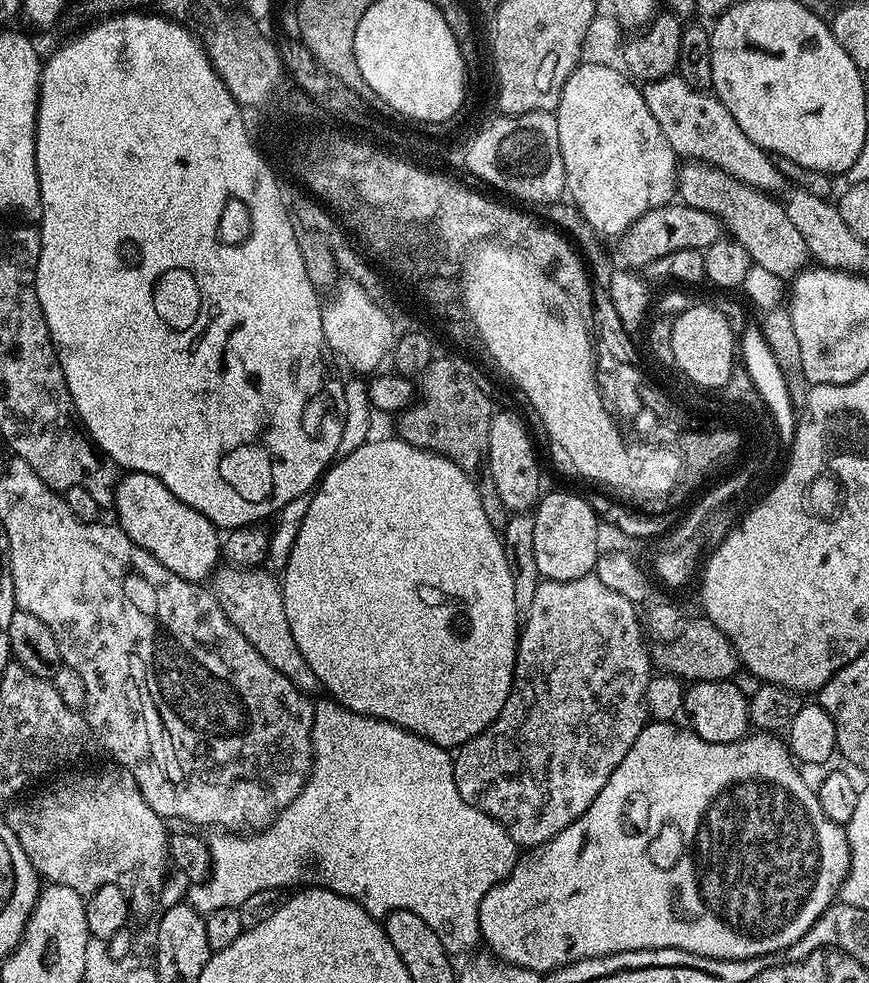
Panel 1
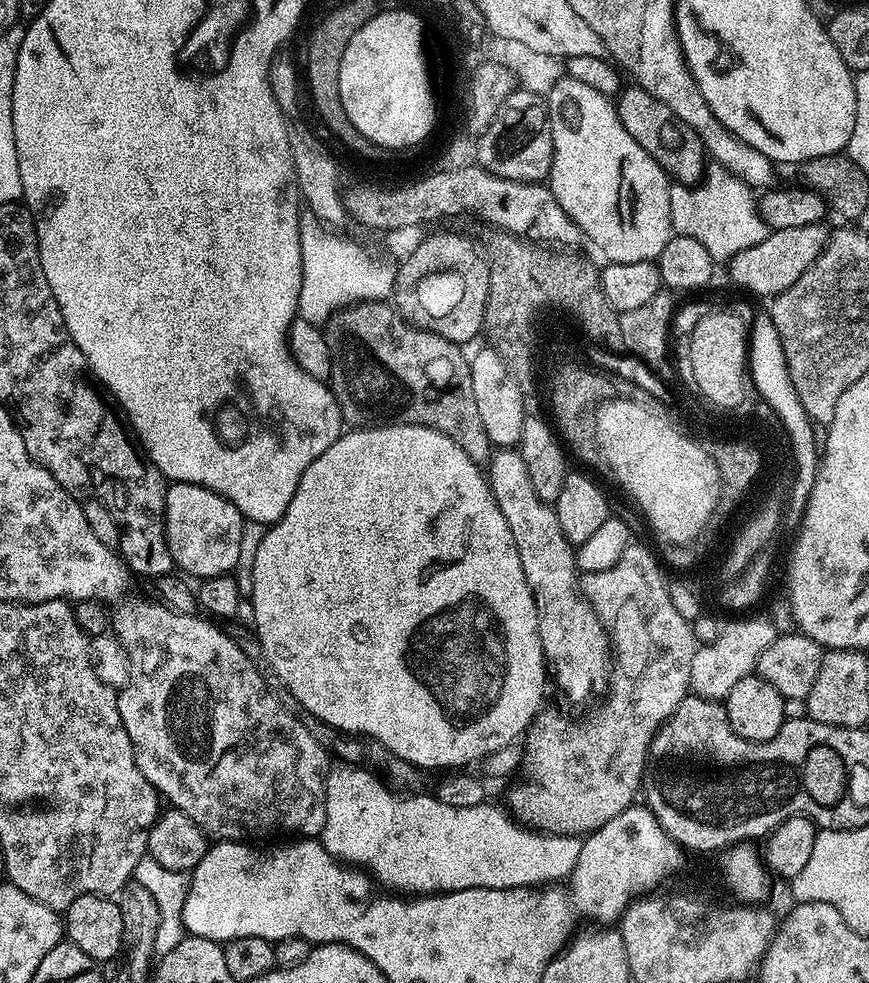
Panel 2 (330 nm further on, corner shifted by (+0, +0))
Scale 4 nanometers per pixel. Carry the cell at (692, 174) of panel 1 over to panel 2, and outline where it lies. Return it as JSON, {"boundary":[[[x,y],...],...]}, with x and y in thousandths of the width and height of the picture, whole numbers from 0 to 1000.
{"boundary":[[[719,89],[707,102],[711,120],[716,128],[720,128],[720,136],[725,136],[725,140],[730,140],[730,144],[734,144],[734,149],[739,149],[739,153],[743,153],[743,157],[748,157],[777,186],[804,187],[812,178],[812,156],[803,136],[794,132],[766,104],[753,100],[742,90],[726,89]]]}

